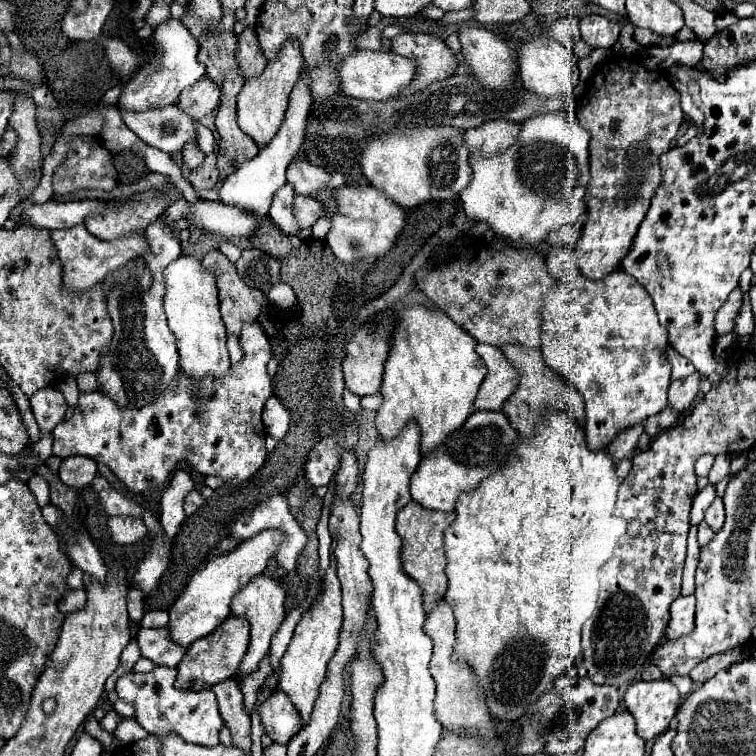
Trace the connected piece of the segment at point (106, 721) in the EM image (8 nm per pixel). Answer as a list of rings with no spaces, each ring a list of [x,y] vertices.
[[[109,711],[109,713],[101,719],[101,727],[103,727],[103,729],[107,729],[109,733],[113,733],[113,731],[119,727],[119,723],[121,723],[123,719],[125,719],[125,717],[123,717],[123,715],[119,715],[117,711]]]

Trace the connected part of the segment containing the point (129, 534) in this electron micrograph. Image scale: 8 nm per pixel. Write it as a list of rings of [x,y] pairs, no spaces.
[[[113,516],[108,519],[107,527],[113,543],[119,543],[122,546],[139,543],[147,537],[147,527],[143,519]]]

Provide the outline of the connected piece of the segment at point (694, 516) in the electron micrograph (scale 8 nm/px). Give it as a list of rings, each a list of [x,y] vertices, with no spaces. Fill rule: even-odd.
[[[708,485],[698,492],[691,509],[691,523],[697,525],[704,519],[705,511],[709,508],[716,497],[716,489],[714,485]]]

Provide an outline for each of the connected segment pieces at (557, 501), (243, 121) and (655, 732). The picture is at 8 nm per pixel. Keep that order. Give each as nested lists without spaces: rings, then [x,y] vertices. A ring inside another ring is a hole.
[[[545,411],[539,415],[539,421],[535,423],[535,431],[531,437],[517,437],[513,453],[509,455],[509,461],[493,475],[483,479],[479,487],[473,491],[467,491],[459,495],[457,507],[455,507],[455,521],[445,531],[445,551],[447,551],[447,577],[449,577],[449,589],[445,599],[451,603],[455,619],[457,619],[457,641],[455,641],[455,657],[467,661],[473,671],[479,677],[479,685],[485,689],[487,695],[487,707],[493,717],[499,719],[519,719],[523,715],[523,709],[535,699],[549,691],[553,687],[553,679],[561,675],[569,665],[575,663],[579,651],[581,651],[581,627],[583,623],[593,615],[593,611],[601,607],[601,567],[613,559],[613,553],[619,551],[619,545],[623,541],[623,535],[627,531],[625,515],[617,511],[617,463],[609,455],[607,449],[591,451],[585,433],[567,411]]]
[[[287,39],[277,53],[277,59],[269,61],[265,71],[253,79],[247,79],[241,93],[237,95],[237,123],[241,131],[245,131],[249,137],[255,139],[259,147],[265,147],[275,133],[279,131],[279,123],[283,121],[285,109],[287,109],[287,99],[297,83],[297,75],[303,67],[303,55],[301,55],[301,45],[295,39]]]
[[[669,679],[635,681],[625,691],[625,705],[635,717],[637,735],[651,741],[665,733],[679,709],[681,695]]]

